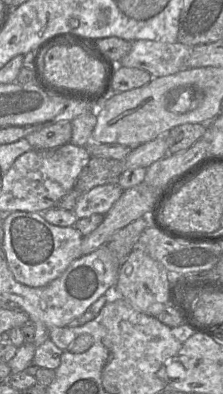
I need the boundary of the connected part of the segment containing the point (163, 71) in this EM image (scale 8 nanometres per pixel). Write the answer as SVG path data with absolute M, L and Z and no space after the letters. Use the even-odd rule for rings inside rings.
M134 41L130 52L120 61L120 66L145 70L152 78L173 75L183 69L192 69L186 68L191 48L180 42Z

